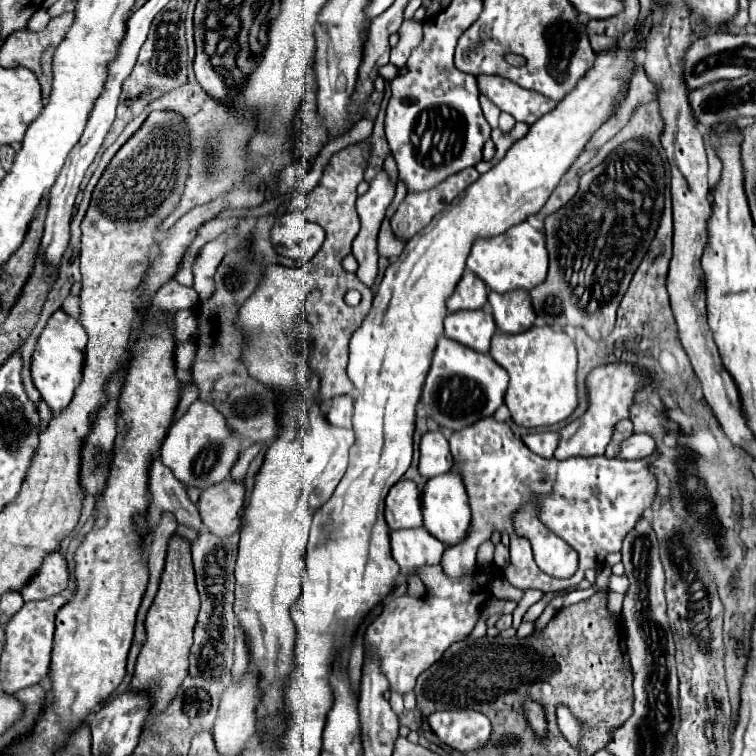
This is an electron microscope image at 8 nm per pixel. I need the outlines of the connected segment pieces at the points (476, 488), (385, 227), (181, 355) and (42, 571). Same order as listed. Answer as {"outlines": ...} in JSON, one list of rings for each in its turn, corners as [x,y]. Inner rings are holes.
{"outlines":[[[[484,417],[452,433],[450,453],[454,463],[460,465],[470,497],[472,517],[464,543],[444,551],[442,567],[452,577],[460,577],[474,567],[478,547],[491,537],[493,531],[498,530],[506,531],[510,537],[510,564],[505,571],[505,578],[514,587],[540,589],[544,593],[572,589],[584,579],[584,571],[588,567],[598,569],[610,551],[622,549],[622,541],[628,531],[632,531],[634,525],[650,513],[656,499],[658,485],[652,463],[658,457],[658,451],[632,461],[620,457],[570,457],[564,461],[554,457],[544,459],[528,451],[522,439],[516,437],[506,423],[500,423],[494,417]],[[534,493],[540,519],[578,553],[578,569],[570,579],[556,579],[540,571],[534,563],[530,541],[514,533],[510,517],[522,505],[534,501]]],[[[385,221],[381,224],[377,239],[379,256],[387,258],[399,257],[404,250],[406,241],[397,238],[391,229],[390,222]]],[[[178,343],[176,345],[176,365],[180,371],[186,371],[196,357],[196,345],[194,343]]],[[[50,553],[36,575],[22,587],[24,601],[38,601],[58,595],[68,587],[68,565],[62,553]]]]}

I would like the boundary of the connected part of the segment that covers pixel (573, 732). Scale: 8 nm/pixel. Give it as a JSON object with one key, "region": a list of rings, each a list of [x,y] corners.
{"region":[[[560,707],[558,711],[558,727],[572,745],[580,741],[580,725],[576,723],[576,719],[572,719],[572,715],[568,715],[566,707]]]}

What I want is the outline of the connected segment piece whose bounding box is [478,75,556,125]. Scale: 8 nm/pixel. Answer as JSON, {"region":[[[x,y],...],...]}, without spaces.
{"region":[[[478,75],[478,87],[500,111],[510,113],[516,121],[532,125],[536,119],[552,111],[556,103],[536,91],[526,91],[508,79],[496,79],[496,75]]]}

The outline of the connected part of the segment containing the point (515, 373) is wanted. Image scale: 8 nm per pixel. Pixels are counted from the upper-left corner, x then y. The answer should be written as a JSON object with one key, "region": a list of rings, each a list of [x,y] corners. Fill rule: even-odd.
{"region":[[[548,325],[530,327],[516,335],[504,335],[498,331],[492,337],[490,357],[510,375],[504,403],[516,425],[528,429],[550,427],[576,409],[576,347],[572,337],[564,331],[554,331]]]}

